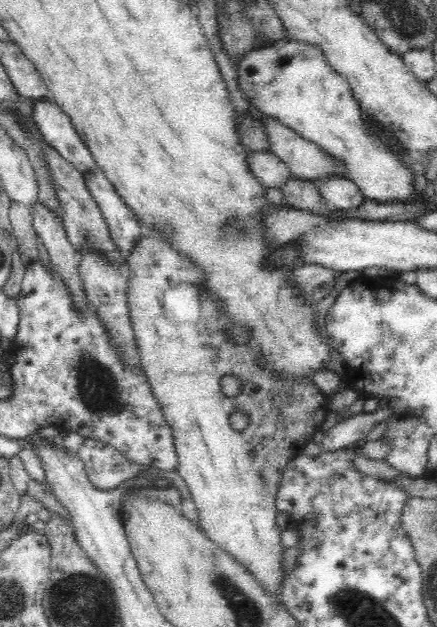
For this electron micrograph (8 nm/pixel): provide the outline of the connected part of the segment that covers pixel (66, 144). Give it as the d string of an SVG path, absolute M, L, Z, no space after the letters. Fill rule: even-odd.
M48 99L32 101L32 120L42 139L81 172L96 171L96 160L72 125L68 114Z

